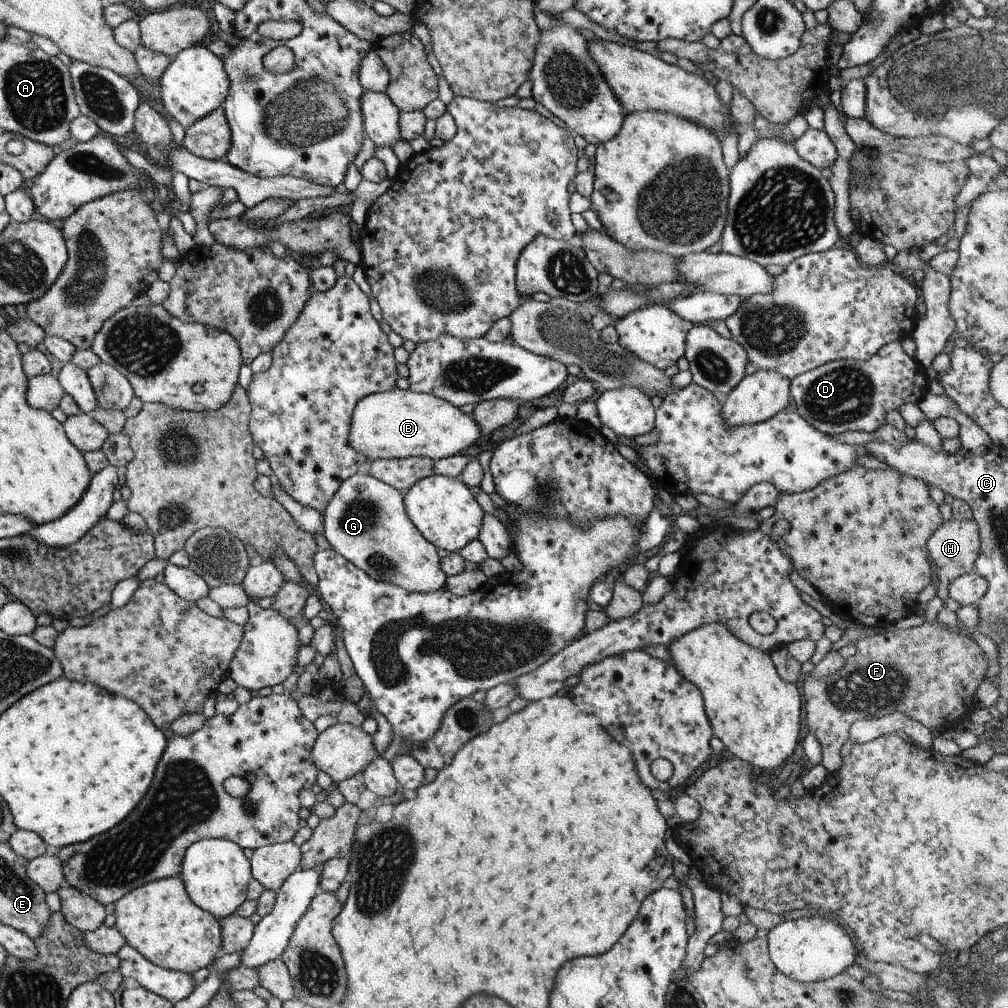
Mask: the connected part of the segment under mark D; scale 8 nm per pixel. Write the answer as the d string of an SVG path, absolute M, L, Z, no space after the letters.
M900 340L884 344L867 360L839 359L795 376L789 383L789 394L795 402L796 413L811 428L826 435L845 430L874 433L885 426L882 418L903 403L918 403L927 394L930 381L925 369L901 348Z

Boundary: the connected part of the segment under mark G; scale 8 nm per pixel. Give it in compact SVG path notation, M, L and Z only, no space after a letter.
M355 473L347 480L343 480L321 514L322 535L329 542L329 546L347 562L357 566L367 576L371 576L373 580L401 586L407 592L433 592L445 587L444 580L447 576L441 570L440 558L437 556L435 547L419 534L417 528L407 518L403 506L403 494L395 488L369 476L369 473Z

